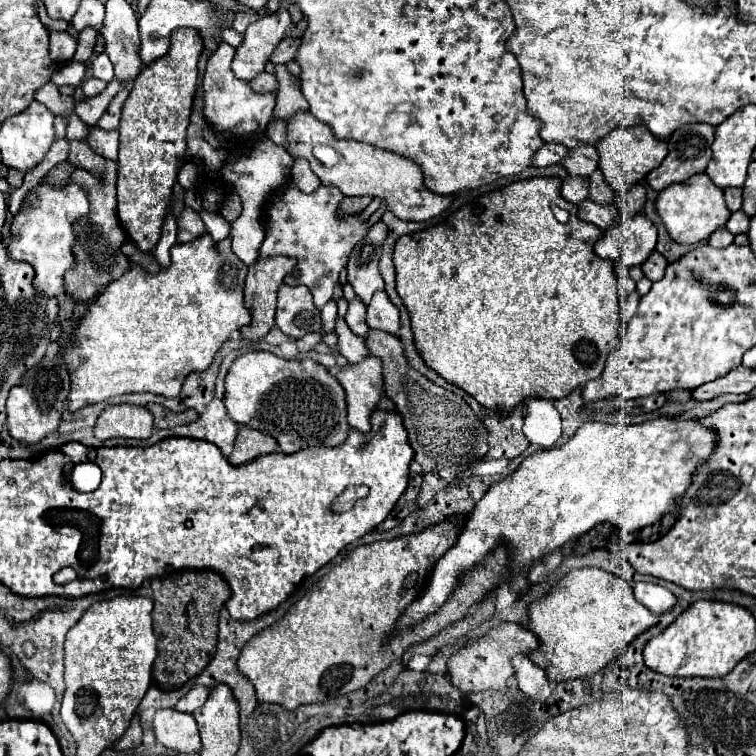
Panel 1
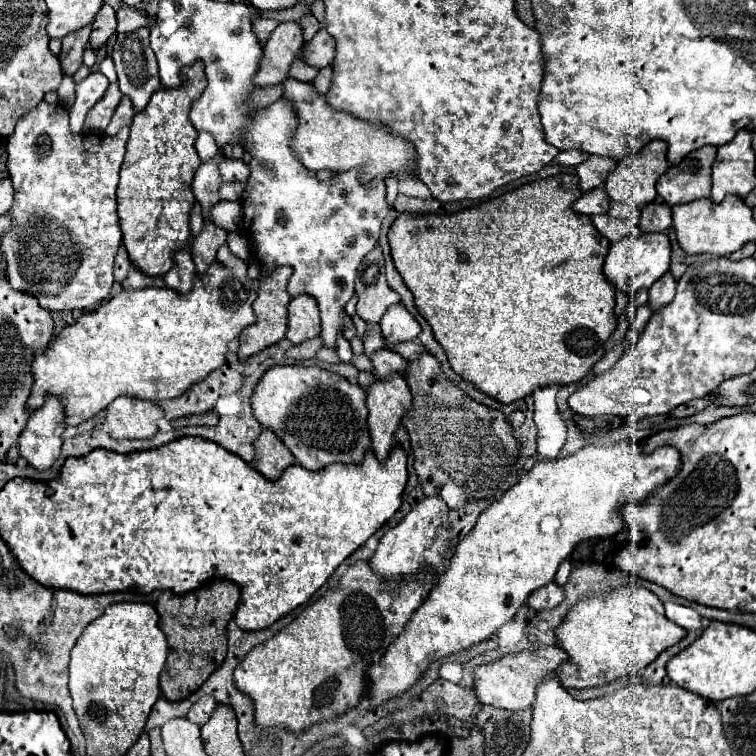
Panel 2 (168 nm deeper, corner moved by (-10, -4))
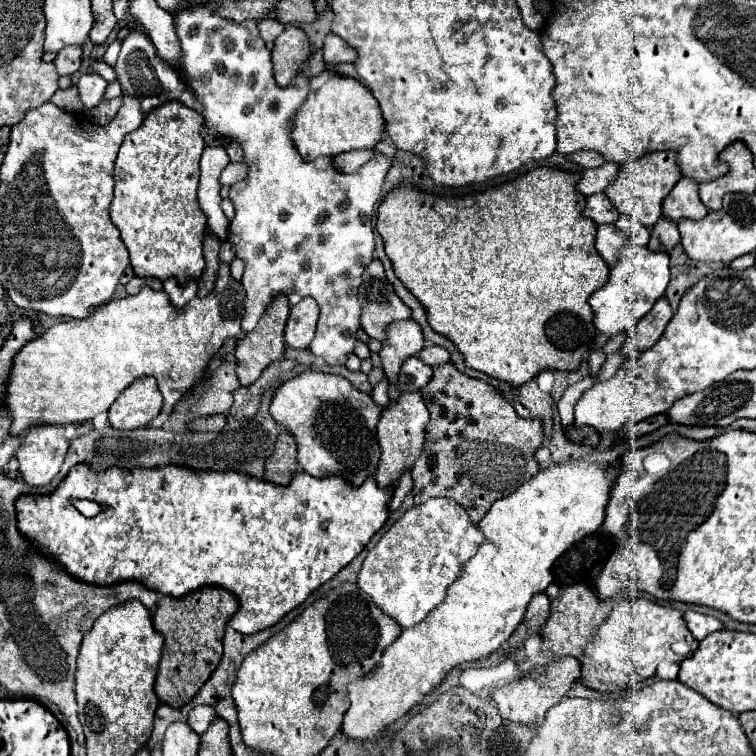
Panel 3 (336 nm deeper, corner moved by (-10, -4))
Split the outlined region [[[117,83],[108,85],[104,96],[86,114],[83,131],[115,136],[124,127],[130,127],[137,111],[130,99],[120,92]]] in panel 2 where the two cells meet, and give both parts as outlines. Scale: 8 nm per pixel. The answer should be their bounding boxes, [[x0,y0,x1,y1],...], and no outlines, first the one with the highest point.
[[84,83,123,133],[105,95,137,136]]

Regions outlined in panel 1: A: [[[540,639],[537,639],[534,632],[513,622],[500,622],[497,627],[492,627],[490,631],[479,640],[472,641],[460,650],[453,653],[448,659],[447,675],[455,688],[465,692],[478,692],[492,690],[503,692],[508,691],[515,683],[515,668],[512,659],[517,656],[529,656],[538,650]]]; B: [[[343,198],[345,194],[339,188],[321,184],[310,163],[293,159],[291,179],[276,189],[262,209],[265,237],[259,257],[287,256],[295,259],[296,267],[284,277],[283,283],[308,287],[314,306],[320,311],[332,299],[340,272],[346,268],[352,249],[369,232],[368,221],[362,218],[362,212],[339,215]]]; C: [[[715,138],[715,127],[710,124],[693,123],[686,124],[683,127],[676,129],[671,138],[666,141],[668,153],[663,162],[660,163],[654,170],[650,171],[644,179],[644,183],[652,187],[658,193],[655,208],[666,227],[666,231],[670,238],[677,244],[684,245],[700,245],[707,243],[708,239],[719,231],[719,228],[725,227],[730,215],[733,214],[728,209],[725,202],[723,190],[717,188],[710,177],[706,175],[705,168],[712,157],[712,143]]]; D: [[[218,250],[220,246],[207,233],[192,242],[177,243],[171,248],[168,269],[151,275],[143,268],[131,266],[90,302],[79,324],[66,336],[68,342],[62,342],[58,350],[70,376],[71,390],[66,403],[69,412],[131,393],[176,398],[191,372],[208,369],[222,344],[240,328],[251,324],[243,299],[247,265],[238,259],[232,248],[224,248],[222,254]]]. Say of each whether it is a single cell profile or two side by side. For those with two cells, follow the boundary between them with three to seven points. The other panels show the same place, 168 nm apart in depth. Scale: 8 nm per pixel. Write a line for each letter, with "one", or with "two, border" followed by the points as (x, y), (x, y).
A: one
B: two, border (290, 180), (305, 192), (311, 192), (320, 183)
C: two, border (704, 173), (695, 173), (683, 182), (671, 183), (658, 193)
D: one

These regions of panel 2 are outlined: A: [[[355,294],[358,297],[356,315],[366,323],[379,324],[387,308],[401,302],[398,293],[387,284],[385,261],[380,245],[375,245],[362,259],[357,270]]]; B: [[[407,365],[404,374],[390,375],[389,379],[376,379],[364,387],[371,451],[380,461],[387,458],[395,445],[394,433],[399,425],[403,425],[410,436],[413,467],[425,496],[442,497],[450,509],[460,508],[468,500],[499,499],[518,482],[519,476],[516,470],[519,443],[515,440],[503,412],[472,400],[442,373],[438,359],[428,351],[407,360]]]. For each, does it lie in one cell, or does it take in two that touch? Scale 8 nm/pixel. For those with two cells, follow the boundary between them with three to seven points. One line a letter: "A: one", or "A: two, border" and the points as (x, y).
A: one
B: two, border (403, 374), (402, 377), (411, 394), (411, 405), (400, 418), (401, 424)

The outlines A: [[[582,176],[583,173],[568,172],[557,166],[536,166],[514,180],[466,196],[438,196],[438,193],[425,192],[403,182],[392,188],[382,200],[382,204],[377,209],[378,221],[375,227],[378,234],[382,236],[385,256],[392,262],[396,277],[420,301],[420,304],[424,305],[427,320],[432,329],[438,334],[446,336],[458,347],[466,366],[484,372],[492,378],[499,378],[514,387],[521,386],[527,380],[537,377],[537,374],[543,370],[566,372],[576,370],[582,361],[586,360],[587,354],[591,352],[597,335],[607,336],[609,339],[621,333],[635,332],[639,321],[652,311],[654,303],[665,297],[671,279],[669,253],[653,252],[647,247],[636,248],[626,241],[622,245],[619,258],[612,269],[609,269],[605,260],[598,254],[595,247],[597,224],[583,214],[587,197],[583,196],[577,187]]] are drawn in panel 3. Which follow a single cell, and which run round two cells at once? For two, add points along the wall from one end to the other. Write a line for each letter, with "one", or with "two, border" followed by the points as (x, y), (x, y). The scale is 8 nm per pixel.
A: two, border (610, 269), (605, 283), (588, 298), (593, 313), (592, 322), (597, 334)

